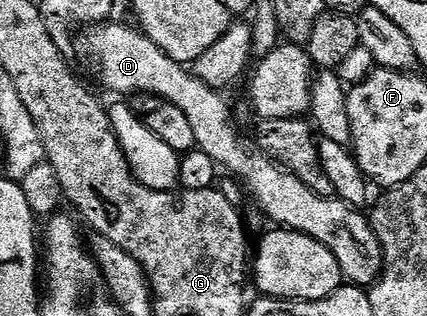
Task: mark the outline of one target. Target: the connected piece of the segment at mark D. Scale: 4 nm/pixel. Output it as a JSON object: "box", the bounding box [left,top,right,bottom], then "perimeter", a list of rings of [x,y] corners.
{"box":[87,22,384,286],"perimeter":[[[105,22],[99,26],[93,27],[87,33],[88,36],[88,56],[96,63],[96,68],[100,71],[100,80],[112,92],[121,92],[121,97],[128,98],[133,94],[142,92],[152,92],[156,96],[166,98],[186,114],[186,119],[190,121],[190,126],[194,129],[194,138],[199,148],[210,158],[214,158],[217,166],[229,168],[238,179],[244,180],[246,187],[252,191],[254,199],[260,203],[260,208],[273,220],[273,225],[281,229],[292,229],[296,232],[302,232],[310,235],[312,238],[322,242],[323,246],[329,248],[330,252],[338,260],[341,266],[343,279],[352,286],[371,286],[380,278],[384,271],[384,255],[382,246],[372,229],[371,219],[363,211],[351,208],[343,200],[320,196],[314,190],[306,186],[293,172],[285,170],[281,164],[276,164],[265,152],[260,151],[255,143],[246,141],[240,137],[240,132],[236,129],[236,120],[232,117],[232,108],[224,101],[225,93],[223,91],[206,86],[196,76],[195,71],[189,70],[185,65],[180,64],[174,58],[160,49],[151,38],[145,36],[139,27],[128,24],[112,24]]]}

